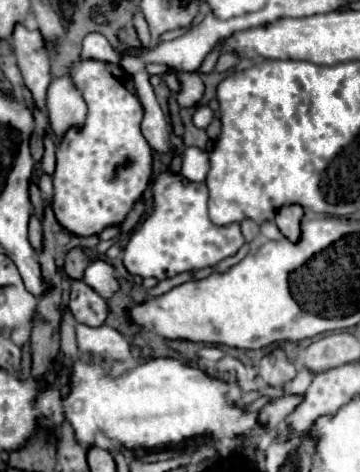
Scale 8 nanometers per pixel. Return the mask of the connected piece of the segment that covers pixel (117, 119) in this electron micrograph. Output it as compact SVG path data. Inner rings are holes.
M83 59L73 65L71 77L87 101L89 113L87 113L83 129L67 131L61 145L57 147L57 167L53 173L55 191L53 191L51 207L61 227L65 227L69 233L77 237L89 237L89 235L99 235L105 227L119 225L127 217L135 201L141 197L141 193L149 185L153 155L139 127L143 119L143 107L135 95L129 75L125 75L119 65L111 65L111 63L103 63L95 59ZM125 159L131 159L127 167L119 167L121 161Z

